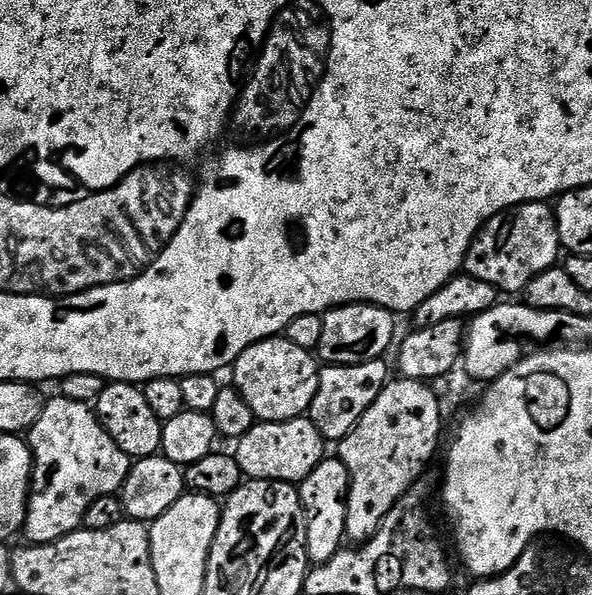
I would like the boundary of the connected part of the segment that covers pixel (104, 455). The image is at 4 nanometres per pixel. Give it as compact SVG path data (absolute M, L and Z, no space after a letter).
M62 394L56 400L48 399L41 410L41 418L31 427L29 433L31 445L31 494L27 498L27 517L22 531L27 532L31 544L52 544L65 538L71 532L83 528L85 510L97 502L97 498L114 496L122 489L131 473L132 457L127 456L113 438L103 429L103 424L95 414L92 405L73 402Z

